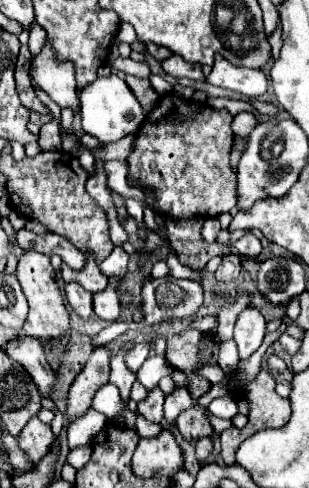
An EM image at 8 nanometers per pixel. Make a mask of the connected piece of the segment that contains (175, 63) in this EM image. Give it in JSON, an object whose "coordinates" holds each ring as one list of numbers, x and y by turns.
{"coordinates":[[176,54,170,56,168,60,164,60,162,68,166,74,170,74,174,78,192,78,192,80,200,80,200,82,206,80,200,64,190,64,182,56,176,56]]}

